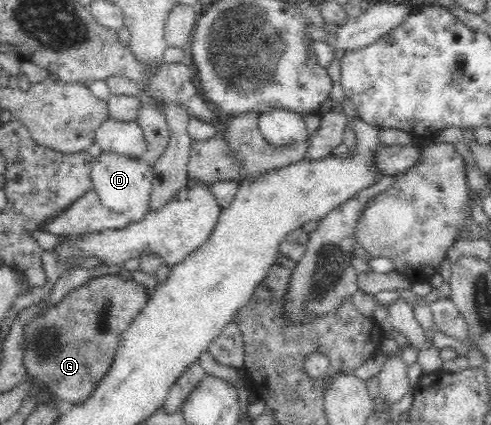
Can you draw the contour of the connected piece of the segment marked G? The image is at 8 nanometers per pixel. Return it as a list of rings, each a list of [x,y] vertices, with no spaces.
[[[117,274],[91,278],[87,283],[76,286],[55,304],[33,313],[23,323],[19,337],[23,371],[28,379],[44,387],[60,401],[71,401],[76,405],[85,403],[109,371],[122,335],[147,300],[146,290],[141,284],[133,279],[122,279]]]

